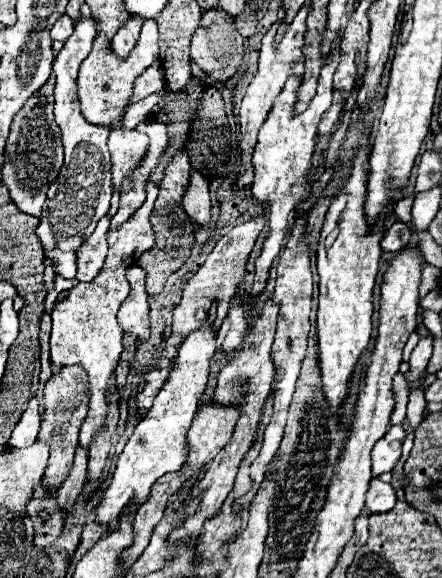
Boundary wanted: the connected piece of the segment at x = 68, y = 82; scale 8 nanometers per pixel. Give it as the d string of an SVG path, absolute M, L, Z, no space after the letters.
M82 16L74 24L72 36L64 42L64 48L58 52L54 60L54 74L56 74L56 104L54 116L56 124L62 130L64 142L64 166L60 170L58 180L48 190L48 202L42 208L42 218L36 228L36 234L44 246L44 254L54 262L54 272L64 278L76 276L76 250L78 242L90 236L96 228L96 222L108 214L110 198L112 198L112 184L110 184L110 152L106 140L110 136L110 128L98 128L90 124L78 104L78 90L76 78L82 60L90 54L92 42L96 38L96 20L92 16Z

